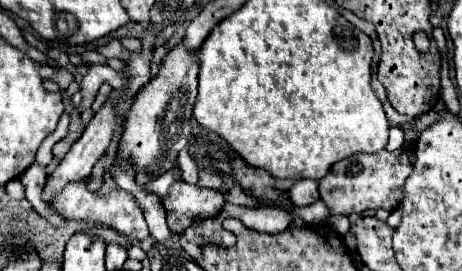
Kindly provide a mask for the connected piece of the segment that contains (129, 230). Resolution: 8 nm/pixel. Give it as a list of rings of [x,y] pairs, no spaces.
[[[87,181],[81,183],[69,183],[63,193],[59,193],[57,197],[57,211],[65,217],[65,219],[77,219],[77,221],[91,221],[91,223],[101,223],[101,225],[109,225],[113,229],[117,229],[119,233],[127,235],[129,239],[147,239],[149,237],[149,229],[147,223],[143,219],[141,209],[137,207],[135,199],[123,191],[123,189],[115,189],[107,195],[95,195],[91,191],[87,191]]]

